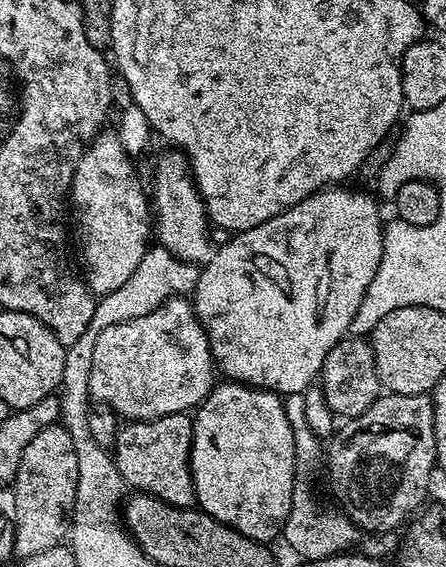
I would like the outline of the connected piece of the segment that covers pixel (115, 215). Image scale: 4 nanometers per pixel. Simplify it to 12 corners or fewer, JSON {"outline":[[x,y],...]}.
{"outline":[[117,132],[74,169],[82,278],[123,285],[150,246],[150,199]]}

